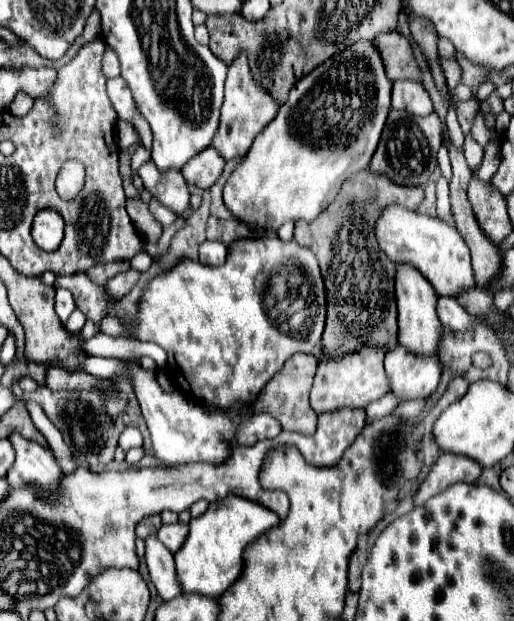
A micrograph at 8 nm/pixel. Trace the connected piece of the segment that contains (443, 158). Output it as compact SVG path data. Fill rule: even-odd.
M442 146L437 153L438 163L440 163L440 171L441 174L446 177L446 181L450 183L450 179L452 177L452 168L451 162L448 154L448 150L446 147Z

